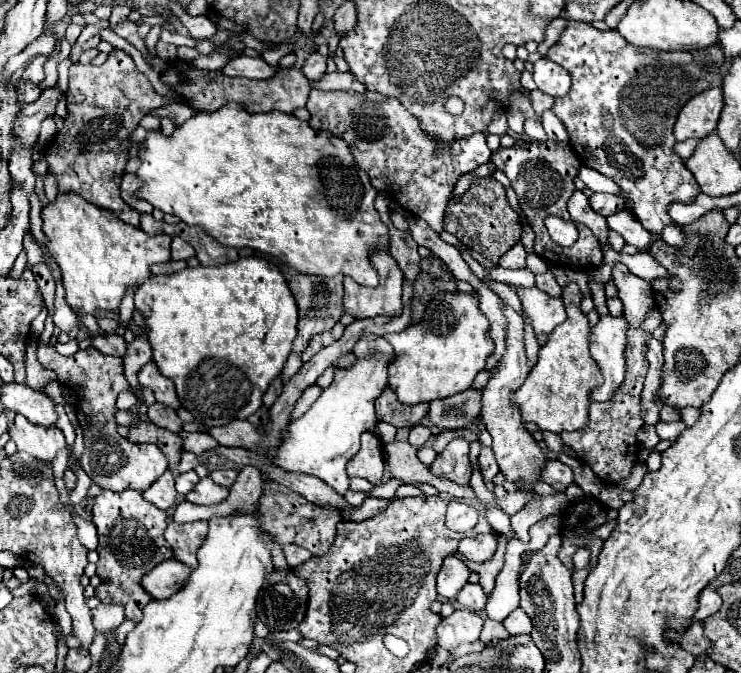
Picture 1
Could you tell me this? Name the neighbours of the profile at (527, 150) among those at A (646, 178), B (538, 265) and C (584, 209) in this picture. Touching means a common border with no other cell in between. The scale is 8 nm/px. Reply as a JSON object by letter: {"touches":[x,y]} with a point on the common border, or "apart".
{"A":{"touches":[574,153]},"B":{"touches":[541,259]},"C":{"touches":[567,207]}}

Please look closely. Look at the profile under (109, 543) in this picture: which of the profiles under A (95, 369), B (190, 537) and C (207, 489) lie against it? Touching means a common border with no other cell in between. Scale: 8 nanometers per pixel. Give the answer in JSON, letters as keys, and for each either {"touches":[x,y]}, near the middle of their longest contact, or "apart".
{"A":{"touches":[123,491]},"B":{"touches":[167,541]},"C":"apart"}

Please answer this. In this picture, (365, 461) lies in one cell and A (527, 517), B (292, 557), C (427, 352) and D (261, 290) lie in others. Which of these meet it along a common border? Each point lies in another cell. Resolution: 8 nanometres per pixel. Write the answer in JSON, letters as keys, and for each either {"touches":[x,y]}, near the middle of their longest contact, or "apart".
{"A":"apart","B":"apart","C":"apart","D":"apart"}

